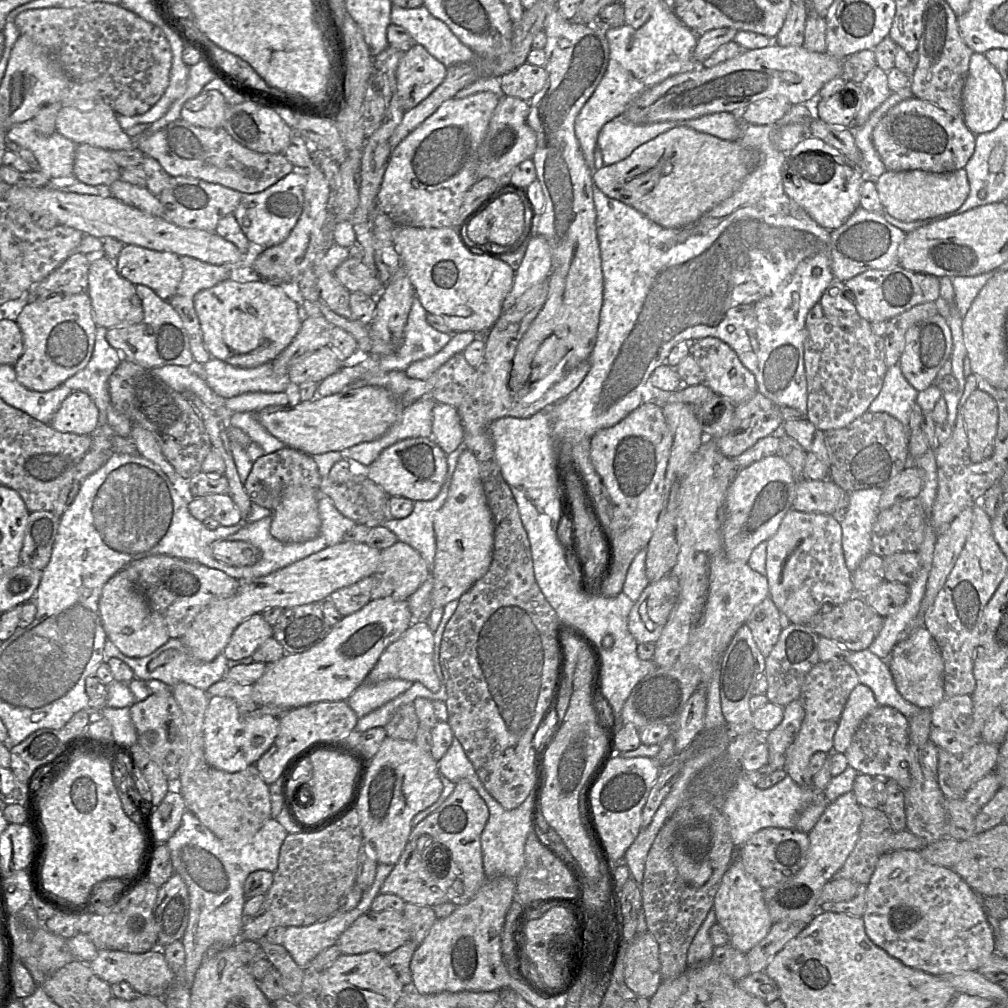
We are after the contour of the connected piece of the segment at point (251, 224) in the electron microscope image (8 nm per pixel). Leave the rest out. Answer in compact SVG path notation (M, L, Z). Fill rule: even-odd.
M294 169L264 191L244 194L233 215L248 241L257 249L267 249L284 242L295 227L304 204L305 173Z

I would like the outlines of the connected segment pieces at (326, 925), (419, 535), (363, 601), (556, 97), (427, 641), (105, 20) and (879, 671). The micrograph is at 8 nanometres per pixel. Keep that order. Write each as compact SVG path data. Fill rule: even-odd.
M378 864L376 870L376 876L373 884L368 890L363 891L363 896L358 903L358 905L346 913L335 913L332 916L317 921L308 926L289 926L286 928L283 946L288 950L293 960L301 967L306 968L310 962L316 957L320 952L326 948L334 945L340 935L361 915L370 911L372 902L378 894L380 894L380 888L388 877L388 875L393 870L394 865L389 864Z
M445 477L442 488L435 498L415 501L412 512L406 518L396 519L388 516L383 522L383 526L392 531L398 541L410 545L419 552L432 574L436 553L433 520L447 499L450 484L451 481L446 481Z
M368 576L350 586L334 591L329 596L329 600L338 612L345 617L360 610L371 600L372 586L372 577Z
M554 8L544 22L543 31L547 39L544 47L546 56L544 67L548 78L544 87L529 100L530 111L527 123L536 136L536 151L531 160L535 165L537 180L545 198L543 212L540 216L534 217L532 229L535 234L543 237L549 244L552 264L547 280L547 300L516 348L508 381L509 389L512 392L518 392L525 383L535 383L538 380L538 383L535 383L535 388L541 390L539 397L543 397L569 371L581 362L588 360L597 341L600 311L603 304L604 280L596 229L596 209L593 200L593 173L586 164L575 135L575 120L599 85L607 69L609 44L606 38L606 28L601 23L585 25L568 20L560 13L558 8ZM551 335L556 335L565 342L566 355L548 374L543 374L547 361L545 362L543 358L540 367L533 367L533 360L542 343Z
M427 622L411 624L409 628L393 643L388 645L380 655L377 663L366 676L364 683L378 683L388 679L403 679L420 682L432 692L439 690L439 679L434 670L434 636Z
M94 2L73 8L30 9L19 13L14 24L20 35L29 36L41 46L70 79L69 87L64 91L60 101L42 107L33 117L36 131L41 136L50 136L56 131L56 117L63 107L75 107L87 112L98 102L105 102L117 114L140 115L159 101L169 85L172 50L164 32L120 5Z
M869 649L852 652L847 662L857 673L860 684L869 687L879 707L891 707L907 719L922 709L906 701L895 685L887 660L882 660Z

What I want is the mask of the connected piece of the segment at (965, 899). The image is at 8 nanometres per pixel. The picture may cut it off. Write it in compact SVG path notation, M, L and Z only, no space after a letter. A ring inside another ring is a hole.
M916 850L883 854L867 885L866 909L862 916L871 941L905 965L942 976L977 971L996 952L994 931L981 897L953 869L927 862Z

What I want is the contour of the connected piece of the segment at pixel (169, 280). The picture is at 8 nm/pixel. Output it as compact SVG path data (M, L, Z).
M133 244L123 245L114 263L121 277L134 285L151 288L165 301L175 294L183 275L183 267L176 254Z

